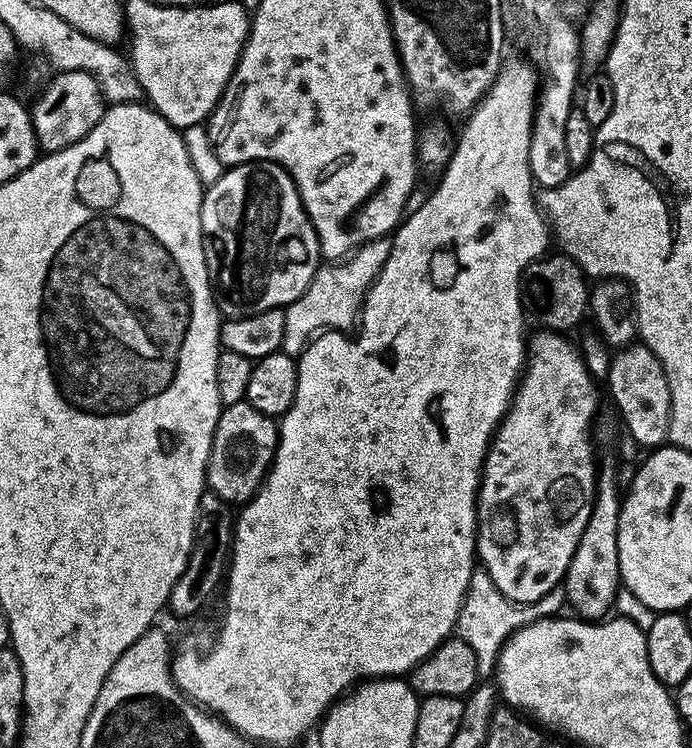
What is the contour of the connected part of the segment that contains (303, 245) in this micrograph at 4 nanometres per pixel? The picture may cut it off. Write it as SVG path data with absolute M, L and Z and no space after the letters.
M261 160L231 165L218 182L207 185L200 207L200 225L208 278L212 281L217 305L225 317L253 316L271 308L293 304L306 286L310 286L316 269L321 267L318 234L306 214L292 175L281 164Z

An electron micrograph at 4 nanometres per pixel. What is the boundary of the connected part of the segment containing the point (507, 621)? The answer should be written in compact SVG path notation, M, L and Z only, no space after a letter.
M473 571L470 586L466 590L460 613L456 619L454 632L459 640L466 642L466 646L470 646L470 650L474 650L474 654L478 658L478 670L481 677L488 678L493 675L496 658L500 654L500 645L506 643L519 628L523 628L525 624L537 619L538 612L536 611L535 607L515 604L513 600L507 600L502 594L502 590L498 590L498 586L494 586L488 572Z

